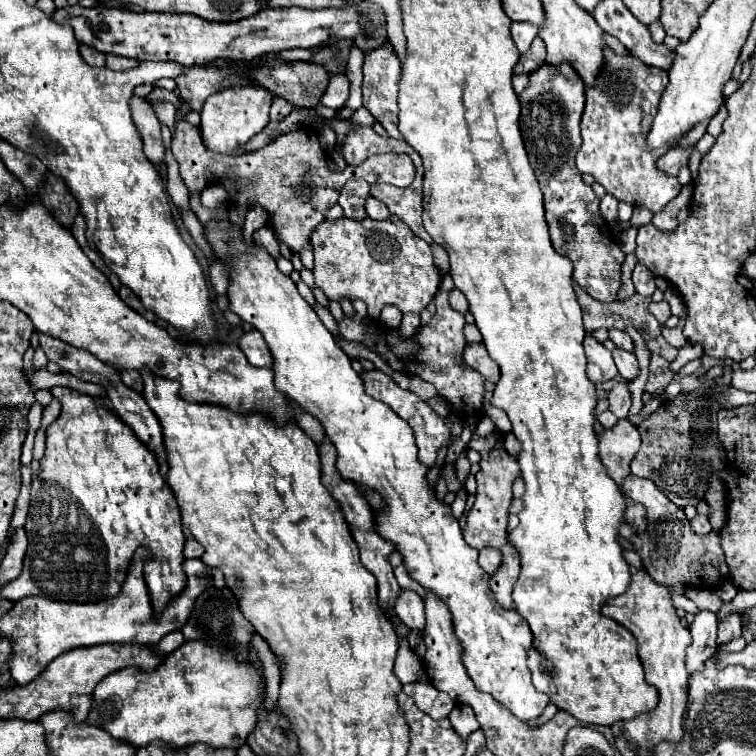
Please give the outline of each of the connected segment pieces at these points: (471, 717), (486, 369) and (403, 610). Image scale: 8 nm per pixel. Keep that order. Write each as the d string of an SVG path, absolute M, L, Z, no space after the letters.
M458 704L458 706L450 712L448 720L452 722L454 730L460 734L462 740L466 740L474 730L480 728L478 722L476 722L474 710L472 710L470 706L460 706L460 704Z
M466 344L464 348L464 362L468 366L472 366L476 372L480 372L486 380L490 382L498 382L500 378L500 368L498 364L488 356L484 344Z
M410 590L400 592L400 602L396 602L396 614L412 630L424 630L426 626L424 602L416 592Z

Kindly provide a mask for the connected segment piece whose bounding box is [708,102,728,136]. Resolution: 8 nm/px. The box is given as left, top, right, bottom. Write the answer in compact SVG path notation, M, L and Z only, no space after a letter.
M723 102L720 107L720 114L716 114L716 118L712 118L710 124L708 124L708 134L712 134L712 136L718 136L718 134L720 134L720 130L722 130L722 122L724 122L726 114L728 114L728 110L726 110L725 102Z

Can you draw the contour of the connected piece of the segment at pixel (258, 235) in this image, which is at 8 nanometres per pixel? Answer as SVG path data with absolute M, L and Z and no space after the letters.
M262 226L260 230L254 232L254 242L264 246L266 252L272 256L272 258L280 258L280 246L278 246L278 240L274 238L272 230L268 230L268 226Z

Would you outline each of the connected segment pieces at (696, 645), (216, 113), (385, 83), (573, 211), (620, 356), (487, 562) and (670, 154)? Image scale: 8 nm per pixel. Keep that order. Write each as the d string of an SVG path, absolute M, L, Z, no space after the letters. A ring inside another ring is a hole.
M700 610L690 626L692 634L692 644L688 646L686 652L686 666L692 672L700 670L708 658L716 654L716 626L718 618L710 610Z
M234 86L208 96L200 112L202 116L200 130L204 146L210 152L234 154L240 146L244 146L252 136L256 136L268 124L270 104L272 104L270 92L262 86Z
M382 46L382 48L376 48L372 52L366 52L364 84L362 84L364 106L386 128L386 132L398 140L404 138L398 130L398 82L400 82L400 74L402 74L402 68L400 68L400 62L398 62L392 46Z
M540 66L530 74L526 90L518 96L522 104L520 130L524 146L530 156L530 164L536 172L540 188L544 192L546 220L550 226L550 240L558 254L564 254L574 264L574 280L592 298L600 302L618 301L622 250L616 244L610 224L598 210L598 198L594 190L584 184L582 174L574 164L574 156L582 144L580 116L584 110L584 82L568 66ZM542 112L538 118L536 114Z
M620 348L614 350L612 354L614 354L614 362L616 362L616 366L618 366L618 374L620 374L624 380L632 382L632 380L640 374L640 366L638 366L636 356L634 356L632 352L626 352L626 350L620 350Z
M482 548L482 550L480 550L478 564L482 566L484 572L492 574L492 570L496 570L496 566L500 564L500 552L498 552L498 550L492 550L492 548Z
M670 148L664 156L658 158L658 162L656 162L658 170L664 172L664 174L668 174L668 176L676 176L678 168L684 166L684 164L688 164L690 150L692 148L686 148L686 150L682 150L682 148Z

